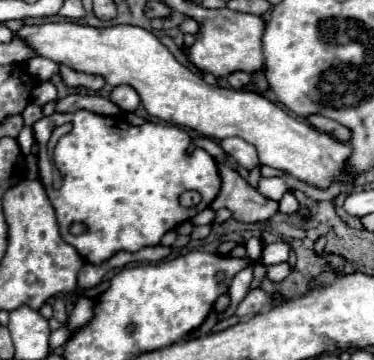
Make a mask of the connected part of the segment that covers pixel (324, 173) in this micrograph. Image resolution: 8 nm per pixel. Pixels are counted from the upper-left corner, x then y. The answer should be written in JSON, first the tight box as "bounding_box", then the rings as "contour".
{"bounding_box":[16,22,352,188],"contour":[[[48,22],[24,24],[16,36],[22,38],[36,56],[48,58],[76,72],[104,76],[110,88],[122,84],[132,86],[146,112],[154,118],[214,140],[222,140],[224,136],[244,138],[258,150],[260,164],[288,172],[290,176],[318,188],[326,188],[334,180],[348,180],[344,176],[344,162],[352,152],[350,144],[342,144],[336,138],[318,132],[308,122],[296,120],[256,92],[206,84],[190,68],[180,64],[168,48],[144,28],[128,24],[92,28],[76,22]]]}

